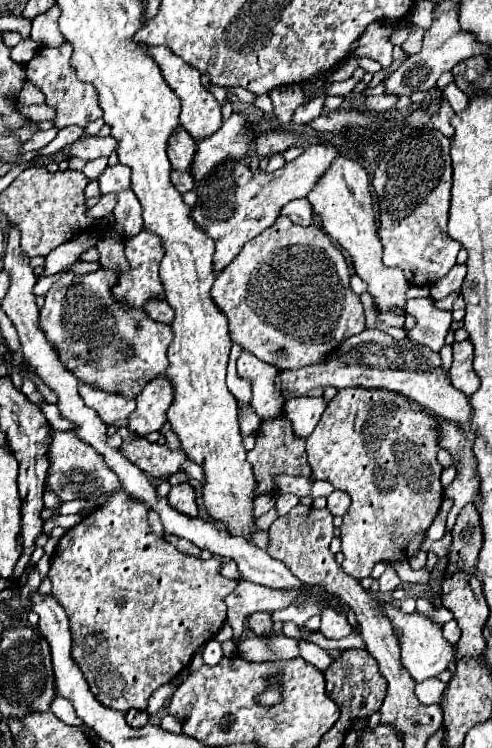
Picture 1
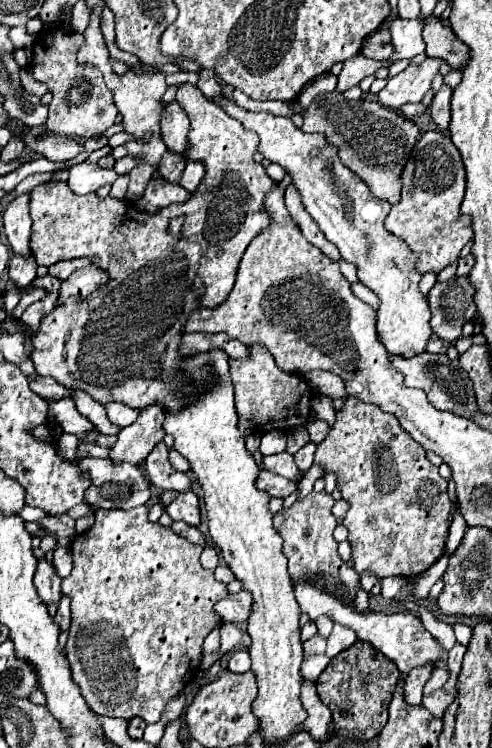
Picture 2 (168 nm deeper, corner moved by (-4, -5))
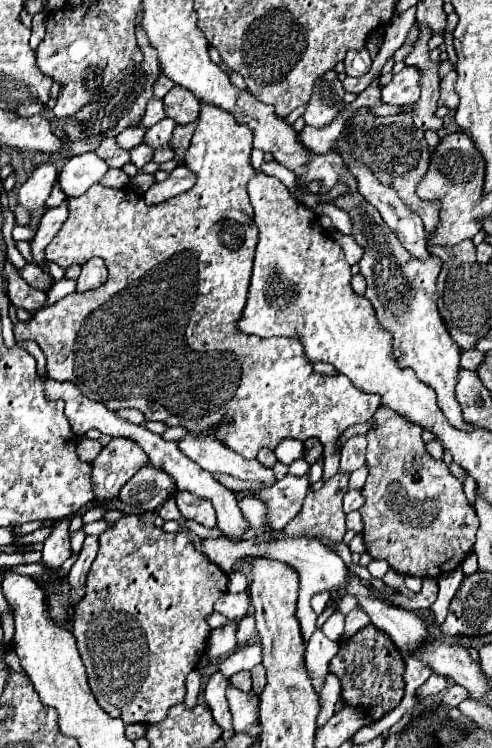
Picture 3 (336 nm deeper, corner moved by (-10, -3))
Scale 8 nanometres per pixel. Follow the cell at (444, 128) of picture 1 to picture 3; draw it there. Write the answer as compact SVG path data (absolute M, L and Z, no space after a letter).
M452 69L442 81L440 81L440 99L438 105L444 105L448 109L456 109L458 107L458 95L454 91L454 83L456 83L456 71Z

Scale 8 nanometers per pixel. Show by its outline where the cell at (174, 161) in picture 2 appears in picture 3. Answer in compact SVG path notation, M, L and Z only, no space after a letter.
M190 123L190 125L180 125L174 129L174 135L172 135L172 141L170 141L170 147L174 151L174 161L176 163L182 163L182 159L186 157L186 151L188 151L188 143L190 143L190 137L196 129L196 123Z

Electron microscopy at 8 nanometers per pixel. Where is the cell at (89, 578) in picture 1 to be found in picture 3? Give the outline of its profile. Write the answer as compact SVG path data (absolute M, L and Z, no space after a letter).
M122 515L116 523L112 523L98 537L98 555L88 571L86 595L82 597L82 601L74 609L74 625L72 625L72 633L74 633L76 643L78 643L78 651L80 651L80 657L84 661L86 673L88 673L88 685L90 685L98 705L106 713L110 713L112 717L120 717L126 725L130 725L130 723L152 725L152 723L160 723L162 719L166 719L166 711L170 711L170 707L184 701L186 675L198 667L198 663L206 651L208 635L212 631L206 617L210 617L214 613L216 599L220 599L226 591L228 591L228 575L220 567L214 567L214 563L210 563L210 559L206 559L206 555L202 555L202 551L196 549L196 545L192 543L192 539L184 531L166 533L164 529L144 521L140 515Z

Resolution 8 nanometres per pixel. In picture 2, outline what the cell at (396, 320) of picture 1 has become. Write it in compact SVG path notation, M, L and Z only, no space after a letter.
M433 334L432 337L430 338L430 341L428 341L426 350L427 352L432 354L446 354L449 346L449 342L442 341L435 334Z

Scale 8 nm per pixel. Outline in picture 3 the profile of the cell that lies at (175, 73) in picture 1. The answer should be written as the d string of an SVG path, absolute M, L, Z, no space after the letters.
M200 101L200 117L198 117L198 127L192 135L188 155L184 159L184 165L198 173L196 185L182 193L176 195L170 201L158 203L158 205L146 205L144 199L130 187L122 189L110 189L104 185L92 185L90 191L86 191L80 197L66 197L68 205L68 219L58 231L58 235L50 241L46 247L46 259L60 265L60 267L70 267L74 263L86 263L92 257L102 257L106 267L108 267L108 281L96 290L88 290L82 293L74 292L56 301L50 307L40 309L30 321L16 321L14 323L14 339L32 339L40 345L40 349L46 355L46 373L50 379L56 381L72 381L88 399L106 403L110 411L118 411L124 407L134 407L140 409L146 417L146 421L164 421L168 425L180 425L186 427L192 433L200 433L208 429L210 425L220 425L216 431L216 439L220 439L226 447L232 451L240 453L244 459L254 459L258 449L270 447L274 449L280 439L292 437L298 441L306 441L308 437L318 437L320 443L324 445L326 453L326 465L324 465L324 475L334 475L338 471L338 455L336 451L336 437L350 425L354 423L364 423L368 421L376 407L380 405L380 395L368 395L356 389L346 375L336 375L336 377L326 377L326 375L316 375L312 371L312 365L304 359L302 345L296 339L286 339L286 337L252 337L246 333L240 333L234 323L240 319L240 313L246 305L246 293L250 285L250 275L252 275L252 261L254 261L254 249L258 241L258 229L254 225L254 209L248 199L246 183L250 181L252 175L256 175L256 169L250 163L250 153L252 153L252 131L244 123L238 123L228 111L222 111L214 107L212 103L202 103Z

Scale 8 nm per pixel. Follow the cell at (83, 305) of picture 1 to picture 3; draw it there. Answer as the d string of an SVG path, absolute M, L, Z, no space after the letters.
M94 257L90 261L86 261L82 265L82 273L78 277L78 285L76 285L76 291L82 293L82 291L88 291L88 289L96 289L100 287L104 281L108 279L108 269L104 265L104 261L100 257Z

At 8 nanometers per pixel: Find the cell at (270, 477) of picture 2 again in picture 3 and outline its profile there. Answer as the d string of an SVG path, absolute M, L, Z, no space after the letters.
M188 433L180 443L180 451L188 455L194 463L204 467L206 471L214 473L228 473L242 481L258 481L262 487L270 487L276 483L274 471L270 467L260 465L256 459L248 461L242 455L230 451L224 443L218 439L204 439L194 437L194 433Z

